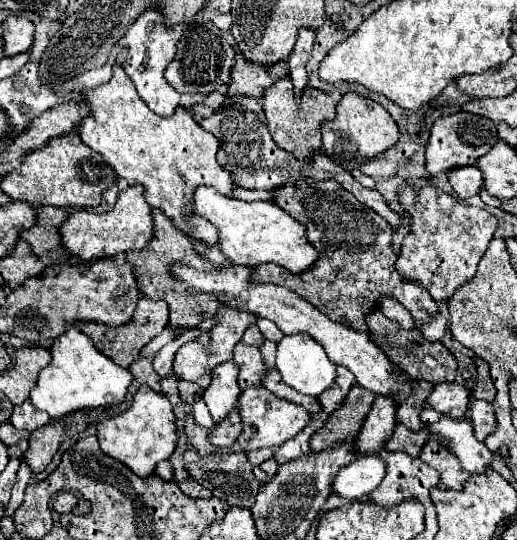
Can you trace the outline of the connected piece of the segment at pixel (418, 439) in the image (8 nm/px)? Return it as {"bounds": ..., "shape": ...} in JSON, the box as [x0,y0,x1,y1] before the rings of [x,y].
{"bounds":[385,423,429,457],"shape":[[[397,423],[393,437],[385,443],[385,449],[387,451],[403,451],[411,457],[417,457],[427,439],[429,439],[427,431],[411,431],[403,423]]]}

